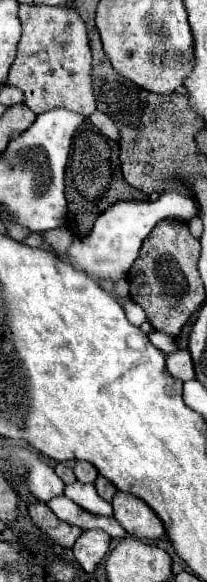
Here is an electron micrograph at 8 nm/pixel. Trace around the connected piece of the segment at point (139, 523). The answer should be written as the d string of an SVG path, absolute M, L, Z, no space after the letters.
M119 491L113 497L111 505L115 519L129 535L135 535L139 539L159 539L165 535L161 519L139 497Z

